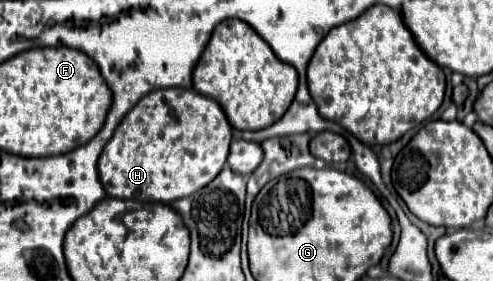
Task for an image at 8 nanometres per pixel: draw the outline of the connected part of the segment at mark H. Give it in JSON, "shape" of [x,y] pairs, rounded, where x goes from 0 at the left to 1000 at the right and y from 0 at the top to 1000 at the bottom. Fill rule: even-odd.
{"shape":[[[391,317],[298,331],[241,438],[201,559],[201,644],[221,701],[290,722],[347,722],[428,651],[452,601],[469,445],[444,381]]]}

